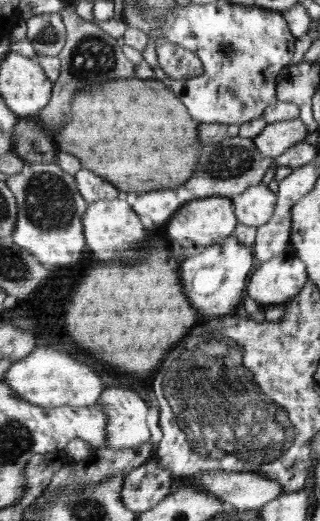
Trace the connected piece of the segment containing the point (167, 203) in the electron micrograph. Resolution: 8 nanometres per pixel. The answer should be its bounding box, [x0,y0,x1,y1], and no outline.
[132,189,181,225]

